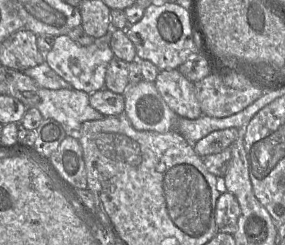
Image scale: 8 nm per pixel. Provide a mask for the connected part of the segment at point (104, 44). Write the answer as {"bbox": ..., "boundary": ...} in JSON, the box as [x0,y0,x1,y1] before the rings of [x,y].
{"bbox":[44,33,114,94],"boundary":[[[110,33],[95,39],[88,46],[75,43],[67,35],[60,35],[54,38],[52,48],[44,55],[44,61],[73,89],[91,94],[105,88],[106,70],[113,57],[114,54],[110,48]]]}

